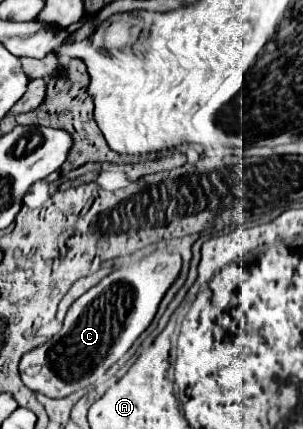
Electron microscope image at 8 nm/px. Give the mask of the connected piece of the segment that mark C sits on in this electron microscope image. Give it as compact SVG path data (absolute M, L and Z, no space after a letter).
M153 251L141 261L119 267L103 277L69 307L57 335L23 355L19 373L25 387L59 399L93 385L149 327L165 291L175 281L179 271L179 253Z

